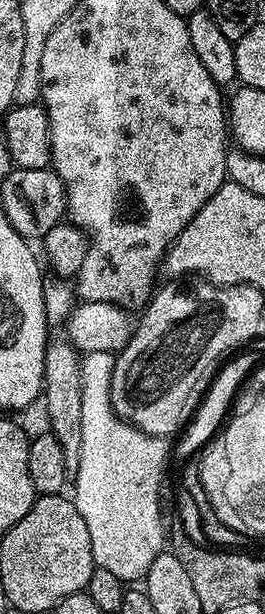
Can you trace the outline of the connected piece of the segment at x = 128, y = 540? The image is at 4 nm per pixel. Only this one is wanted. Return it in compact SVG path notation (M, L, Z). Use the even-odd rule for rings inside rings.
M92 352L82 358L84 440L80 444L80 468L76 475L78 491L73 491L72 497L78 505L80 516L84 516L84 524L88 524L88 536L92 536L94 565L113 572L124 584L138 584L145 578L156 556L164 550L157 489L164 479L162 469L166 466L166 456L168 460L172 446L166 438L153 438L151 434L137 430L114 411L114 405L110 402L114 360L115 355L108 352Z

